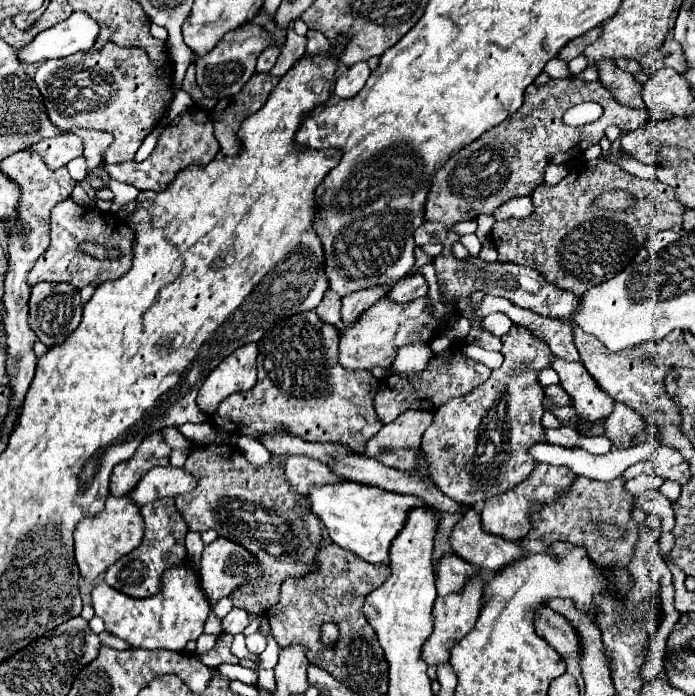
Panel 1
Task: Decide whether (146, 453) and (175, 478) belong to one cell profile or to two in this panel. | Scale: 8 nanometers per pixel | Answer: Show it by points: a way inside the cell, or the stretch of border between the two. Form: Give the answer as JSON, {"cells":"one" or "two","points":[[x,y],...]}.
{"cells":"two","points":[[128,496],[128,493],[131,493],[132,489],[136,487],[138,481],[146,476],[146,473],[149,473],[154,467],[165,467],[169,464]]}

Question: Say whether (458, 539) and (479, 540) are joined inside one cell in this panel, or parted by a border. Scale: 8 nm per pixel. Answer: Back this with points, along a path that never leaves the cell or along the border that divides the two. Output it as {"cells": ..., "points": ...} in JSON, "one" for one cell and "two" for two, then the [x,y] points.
{"cells":"one","points":[[469,539]]}

